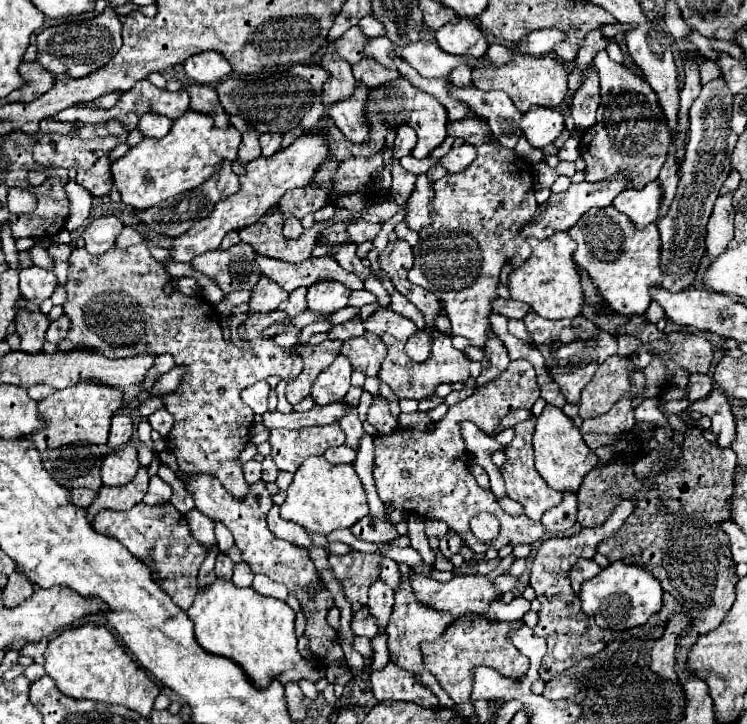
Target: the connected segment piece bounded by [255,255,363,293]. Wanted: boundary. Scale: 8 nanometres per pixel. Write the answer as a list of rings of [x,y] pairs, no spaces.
[[[257,255],[255,263],[257,263],[263,277],[271,279],[273,283],[277,283],[287,293],[291,293],[297,287],[309,287],[319,279],[341,281],[353,291],[363,289],[363,281],[357,275],[345,271],[329,255],[311,257],[311,259],[305,259],[301,263],[285,263],[285,261],[265,257],[265,255]]]

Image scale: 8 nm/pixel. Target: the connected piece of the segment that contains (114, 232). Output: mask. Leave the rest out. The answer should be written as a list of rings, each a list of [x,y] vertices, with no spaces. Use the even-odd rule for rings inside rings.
[[[107,215],[107,217],[95,219],[83,231],[85,249],[91,255],[101,255],[101,253],[109,251],[111,247],[115,247],[115,239],[123,227],[125,225],[121,223],[121,219],[117,215]]]

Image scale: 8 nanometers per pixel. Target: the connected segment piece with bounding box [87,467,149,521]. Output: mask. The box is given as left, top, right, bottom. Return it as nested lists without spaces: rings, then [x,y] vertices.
[[[141,467],[129,485],[101,487],[97,493],[97,499],[87,509],[89,521],[93,521],[95,513],[99,513],[103,509],[117,509],[117,511],[131,509],[135,503],[143,501],[145,493],[147,493],[147,485],[149,485],[149,467]]]

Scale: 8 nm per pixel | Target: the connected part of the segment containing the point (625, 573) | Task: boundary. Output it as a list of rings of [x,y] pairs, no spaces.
[[[615,561],[609,567],[601,569],[601,573],[593,579],[587,579],[579,591],[583,613],[587,617],[593,617],[601,629],[611,629],[615,633],[643,625],[649,615],[661,609],[661,595],[661,583],[649,571],[637,565],[627,565],[623,561]]]

